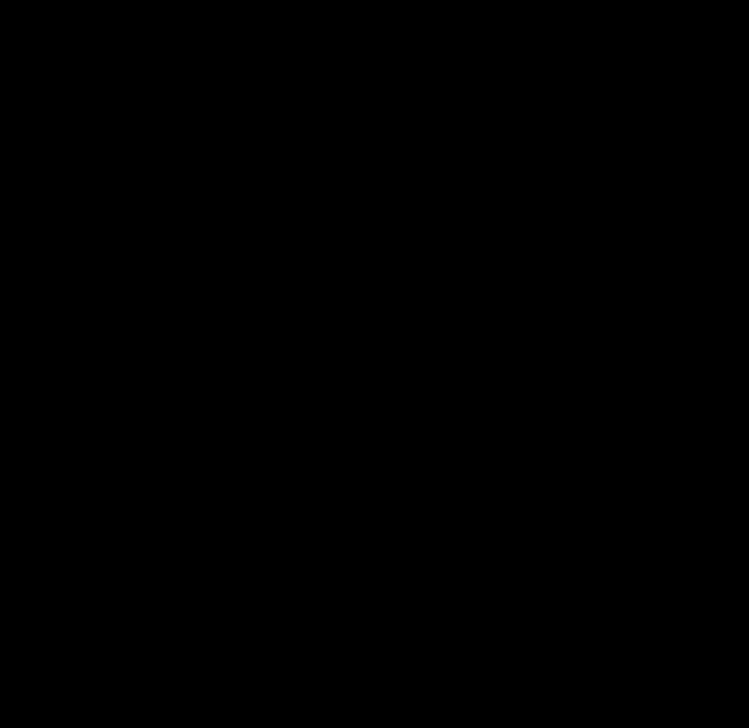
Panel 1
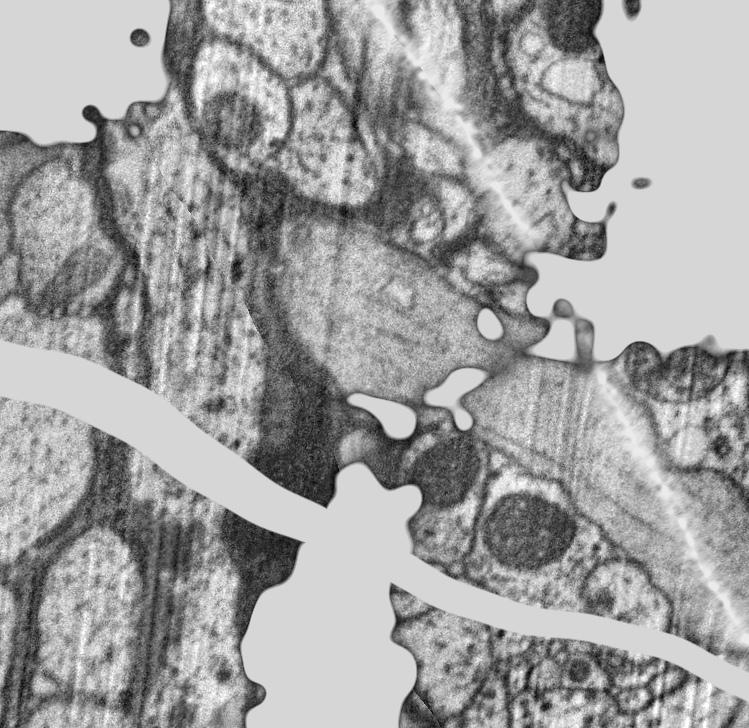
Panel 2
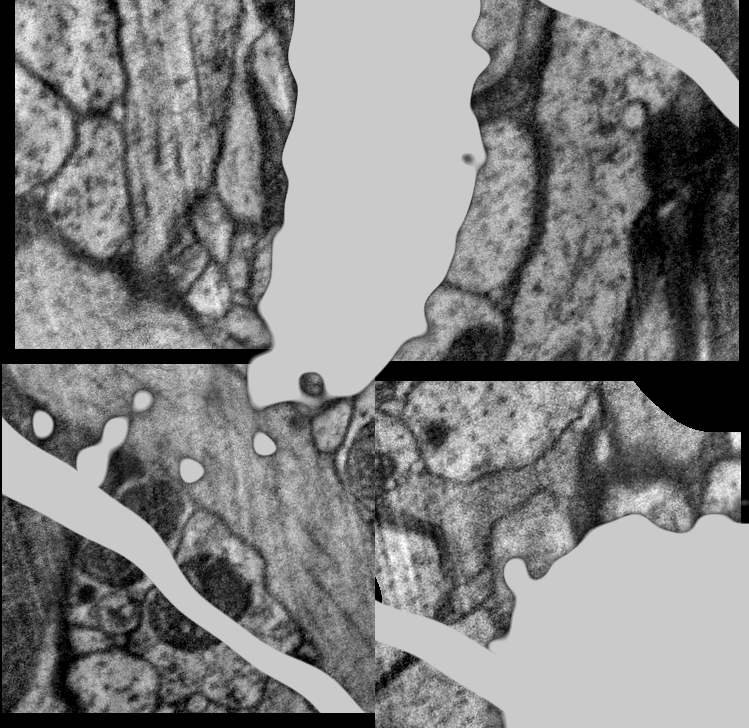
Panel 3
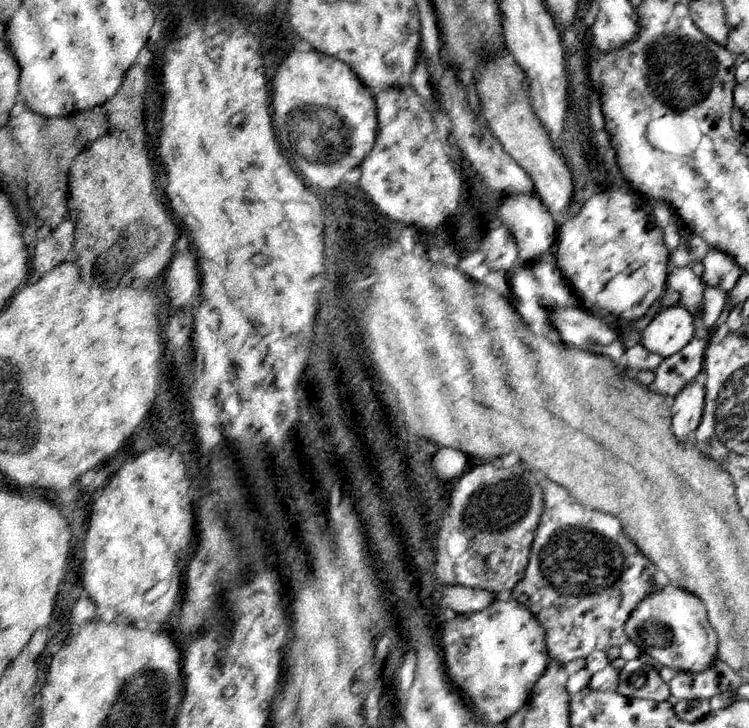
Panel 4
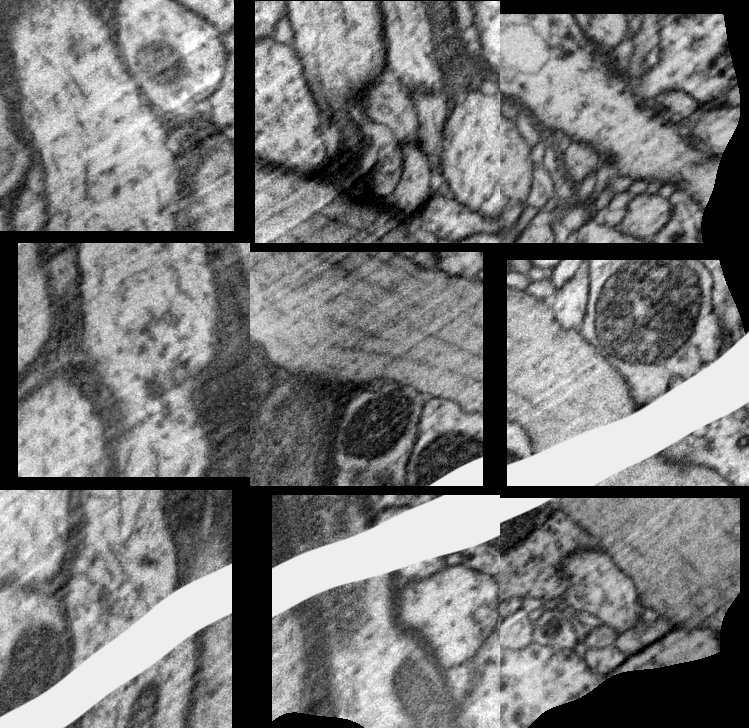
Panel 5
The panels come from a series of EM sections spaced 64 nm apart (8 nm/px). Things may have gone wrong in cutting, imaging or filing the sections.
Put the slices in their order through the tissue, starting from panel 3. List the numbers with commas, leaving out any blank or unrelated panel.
3, 5, 2, 4

